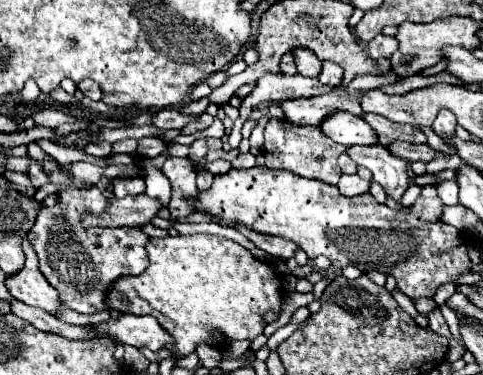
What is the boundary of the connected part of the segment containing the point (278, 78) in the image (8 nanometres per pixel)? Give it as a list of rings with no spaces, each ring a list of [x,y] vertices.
[[[264,74],[254,86],[254,90],[242,100],[240,104],[240,118],[234,122],[234,128],[228,136],[228,142],[232,148],[238,148],[242,136],[240,128],[246,122],[248,114],[258,104],[270,104],[270,102],[284,102],[294,98],[308,98],[308,96],[320,96],[332,92],[334,86],[320,86],[318,78],[304,78],[302,74]]]

